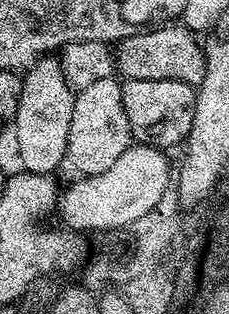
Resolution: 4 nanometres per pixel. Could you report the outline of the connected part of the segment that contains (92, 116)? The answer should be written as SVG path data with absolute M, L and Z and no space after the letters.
M116 76L107 79L98 79L96 83L91 83L91 87L83 87L75 96L75 107L71 111L71 131L69 132L69 152L68 160L73 160L73 165L81 175L91 173L102 173L127 151L133 141L133 132L127 123L127 111L123 111L123 91L122 82Z

